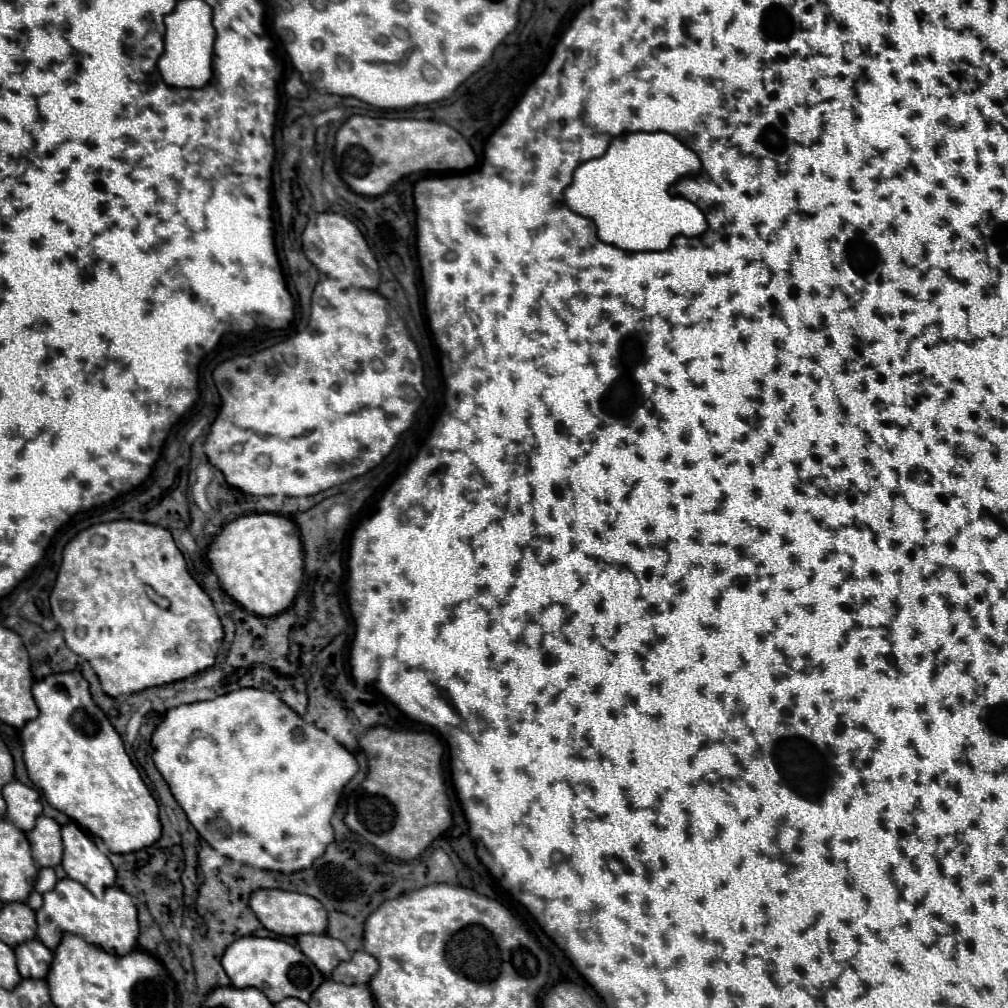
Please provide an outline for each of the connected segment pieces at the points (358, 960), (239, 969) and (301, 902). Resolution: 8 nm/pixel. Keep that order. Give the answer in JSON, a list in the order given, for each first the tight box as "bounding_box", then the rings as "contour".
[{"bounding_box":[332,951,378,985],"contour":[[[356,951],[350,961],[342,961],[332,971],[332,979],[346,985],[368,983],[370,977],[376,973],[376,969],[378,969],[378,961],[372,955],[368,955],[366,951]]]},{"bounding_box":[222,937,324,1003],"contour":[[[240,937],[228,949],[222,957],[222,967],[228,973],[234,987],[256,987],[260,989],[272,1003],[282,1001],[286,997],[296,997],[302,1001],[310,1001],[310,995],[314,989],[324,981],[322,973],[312,965],[300,949],[292,947],[290,943],[282,939],[270,939],[270,937]]]},{"bounding_box":[250,889,328,937],"contour":[[[258,889],[250,897],[250,909],[256,913],[260,923],[268,931],[274,931],[278,935],[296,937],[300,933],[324,933],[328,925],[326,909],[320,905],[320,901],[302,893],[290,893],[280,889]]]}]

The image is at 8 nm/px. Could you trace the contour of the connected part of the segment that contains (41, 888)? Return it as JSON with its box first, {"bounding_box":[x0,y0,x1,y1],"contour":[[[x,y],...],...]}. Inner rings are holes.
{"bounding_box":[36,867,56,893],"contour":[[[42,867],[38,871],[38,879],[36,879],[36,891],[38,893],[46,893],[48,889],[52,889],[52,885],[56,885],[56,875],[54,875],[54,869],[50,867]]]}

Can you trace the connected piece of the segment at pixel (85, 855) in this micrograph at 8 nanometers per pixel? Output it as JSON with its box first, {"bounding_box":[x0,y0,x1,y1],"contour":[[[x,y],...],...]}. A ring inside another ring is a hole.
{"bounding_box":[62,823,116,897],"contour":[[[66,823],[62,827],[62,841],[62,867],[70,879],[82,883],[94,897],[100,897],[100,893],[104,893],[104,887],[114,885],[116,871],[110,859],[76,823]]]}

